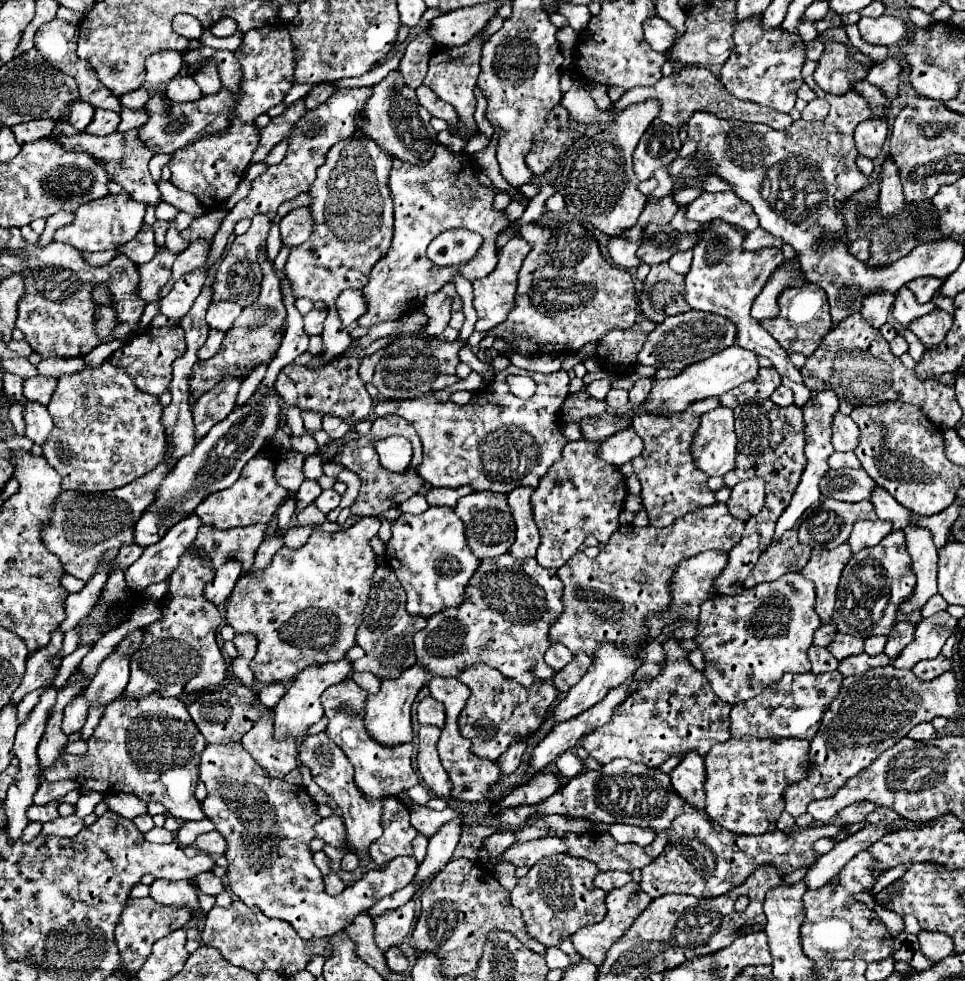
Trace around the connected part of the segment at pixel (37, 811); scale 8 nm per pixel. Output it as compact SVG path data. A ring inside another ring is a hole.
M60 802L46 804L46 806L30 806L28 818L30 818L32 822L42 822L42 824L44 824L44 822L50 822L50 820L54 820L54 818L58 816L58 812L56 812L58 804L60 804Z

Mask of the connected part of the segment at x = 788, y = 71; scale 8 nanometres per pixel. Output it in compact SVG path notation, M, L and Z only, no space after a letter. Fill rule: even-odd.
M752 16L734 24L734 44L736 46L730 58L722 64L720 70L720 80L726 90L736 98L752 100L756 104L788 114L794 108L796 92L802 86L800 70L806 60L802 52L802 38L782 28L764 30L762 16Z

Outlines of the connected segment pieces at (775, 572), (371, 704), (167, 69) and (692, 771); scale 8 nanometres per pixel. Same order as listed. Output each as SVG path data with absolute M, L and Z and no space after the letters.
M792 528L790 532L786 532L786 536L782 536L778 544L774 544L774 548L768 548L760 556L758 564L752 568L750 576L746 578L744 588L752 588L762 582L772 582L790 570L800 572L806 566L808 558L810 558L810 548L798 542L796 530Z
M414 664L412 668L402 672L400 678L386 678L386 680L382 680L380 692L378 694L370 694L366 698L364 724L366 724L366 730L370 732L370 736L374 740L378 740L380 744L386 744L386 746L404 744L404 742L412 740L410 708L412 708L412 702L414 702L418 690L424 686L424 682L426 682L424 668L420 664Z
M160 50L146 60L144 86L164 86L182 70L182 54L178 50Z
M688 752L682 762L670 772L676 794L696 810L704 810L704 758L698 752Z

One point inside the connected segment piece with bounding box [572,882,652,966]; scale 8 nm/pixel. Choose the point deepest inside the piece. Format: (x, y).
(624, 904)

